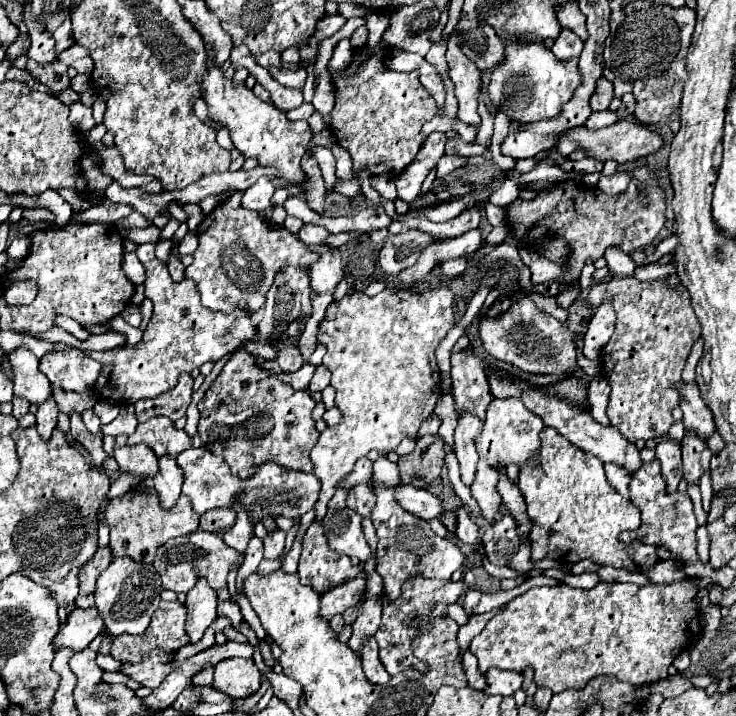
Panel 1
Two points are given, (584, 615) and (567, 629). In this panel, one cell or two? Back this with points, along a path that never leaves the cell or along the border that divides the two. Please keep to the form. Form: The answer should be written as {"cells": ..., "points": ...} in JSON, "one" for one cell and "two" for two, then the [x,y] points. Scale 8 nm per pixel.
{"cells":"one","points":[[576,625]]}

